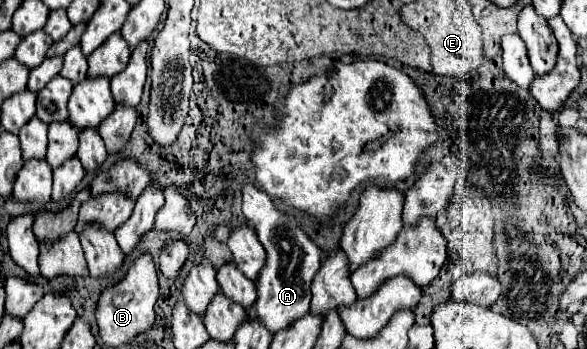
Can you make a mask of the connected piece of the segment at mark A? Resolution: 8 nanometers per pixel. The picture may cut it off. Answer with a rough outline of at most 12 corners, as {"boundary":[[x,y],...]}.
{"boundary":[[252,183],[242,213],[266,249],[256,315],[276,333],[308,313],[322,251]]}

